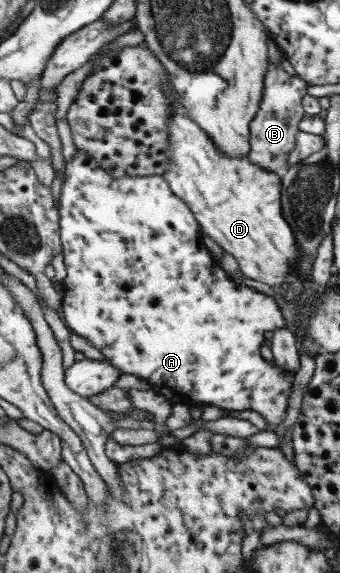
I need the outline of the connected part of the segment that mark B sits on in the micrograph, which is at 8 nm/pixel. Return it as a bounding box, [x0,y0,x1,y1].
[248,61,308,172]

